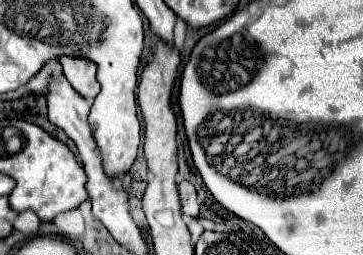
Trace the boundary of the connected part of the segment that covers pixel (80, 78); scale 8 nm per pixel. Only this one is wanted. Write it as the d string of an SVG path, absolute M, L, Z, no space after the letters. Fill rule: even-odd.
M61 57L63 73L71 87L85 99L93 99L99 93L99 83L95 79L95 65L85 59Z

